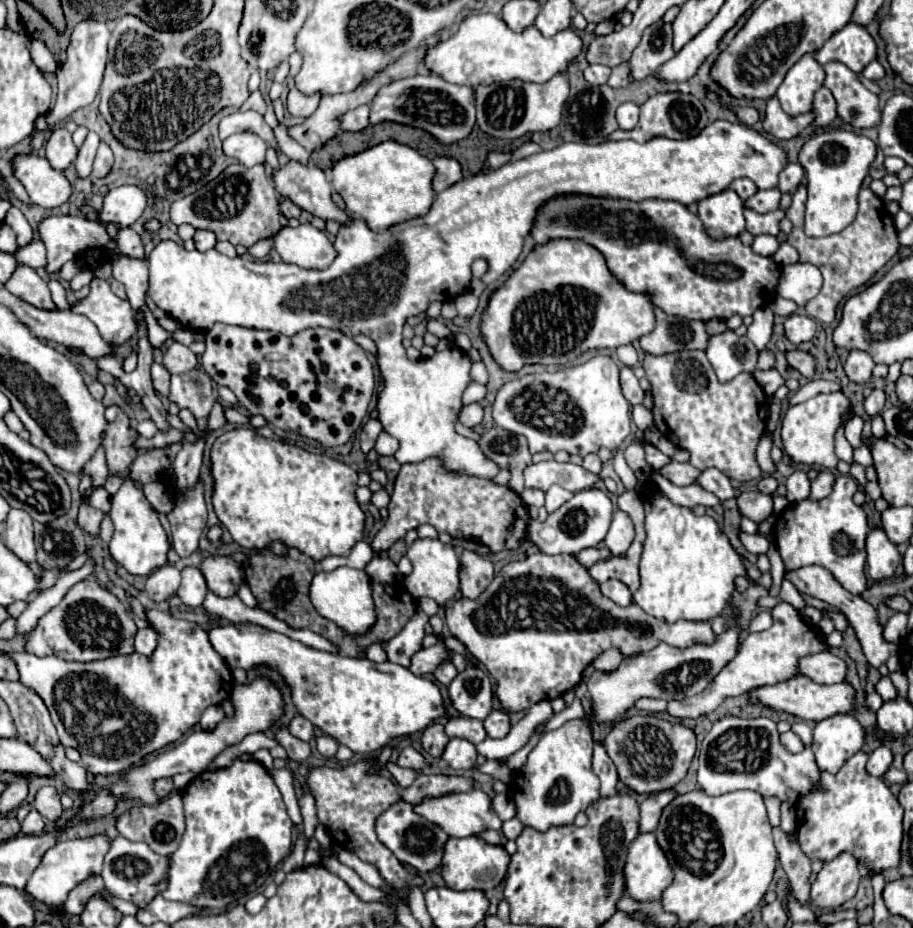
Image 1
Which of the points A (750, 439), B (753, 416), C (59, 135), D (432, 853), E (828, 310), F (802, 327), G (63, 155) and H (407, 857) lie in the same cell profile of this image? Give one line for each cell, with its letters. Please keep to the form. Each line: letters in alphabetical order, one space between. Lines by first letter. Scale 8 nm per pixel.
A B
C G
D H
E
F

